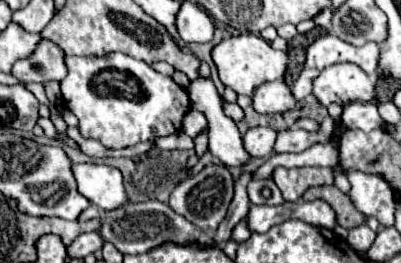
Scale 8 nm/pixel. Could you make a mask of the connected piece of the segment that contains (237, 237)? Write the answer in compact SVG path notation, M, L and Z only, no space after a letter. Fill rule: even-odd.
M242 219L242 221L234 227L234 231L232 231L232 239L234 239L236 243L244 243L250 235L252 235L252 233L250 233L250 229L248 229L248 225L246 225L246 219Z

